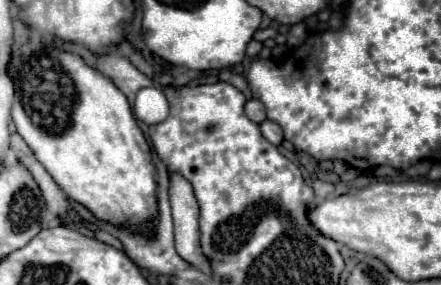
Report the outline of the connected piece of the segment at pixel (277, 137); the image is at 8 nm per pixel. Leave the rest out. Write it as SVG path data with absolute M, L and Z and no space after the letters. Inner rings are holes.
M264 121L264 123L260 125L260 129L262 129L262 135L264 135L272 145L280 145L280 143L284 141L284 137L282 137L282 129L280 129L276 123L272 123L272 121Z

